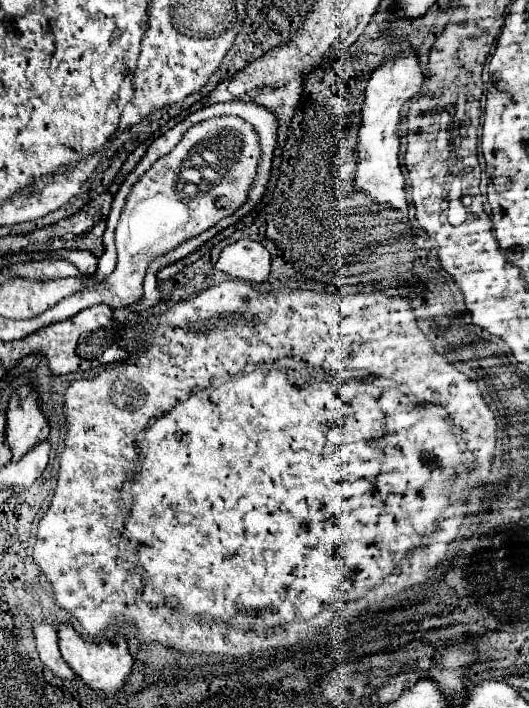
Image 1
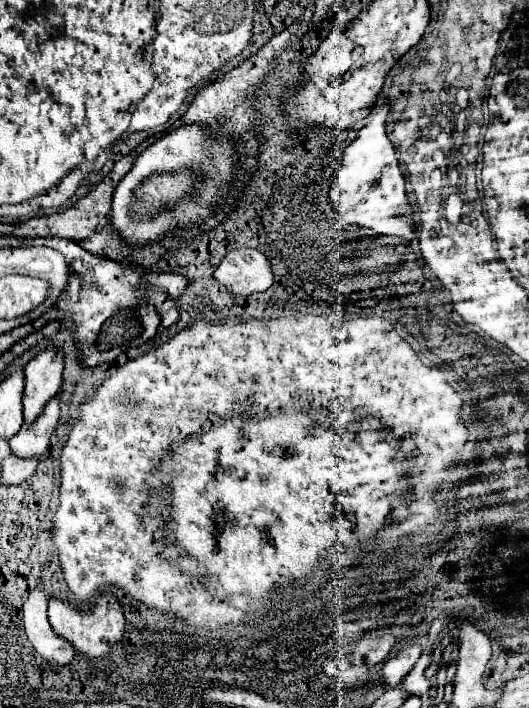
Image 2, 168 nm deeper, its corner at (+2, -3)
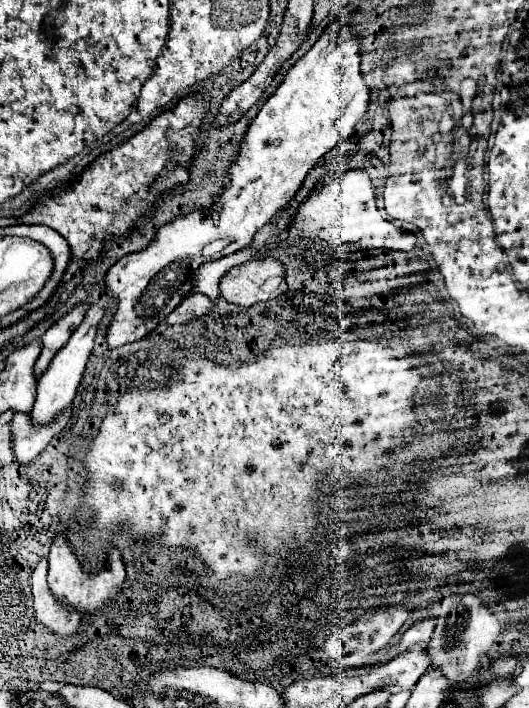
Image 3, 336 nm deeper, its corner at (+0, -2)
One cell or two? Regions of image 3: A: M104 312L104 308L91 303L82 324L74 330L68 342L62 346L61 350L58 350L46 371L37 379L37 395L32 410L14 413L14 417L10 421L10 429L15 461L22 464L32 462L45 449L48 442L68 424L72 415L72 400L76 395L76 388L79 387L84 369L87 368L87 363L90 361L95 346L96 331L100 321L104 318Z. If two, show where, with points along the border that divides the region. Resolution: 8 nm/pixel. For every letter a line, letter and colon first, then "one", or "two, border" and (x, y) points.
A: two, border (70, 408), (65, 408), (50, 421), (40, 424), (31, 419), (31, 411)

